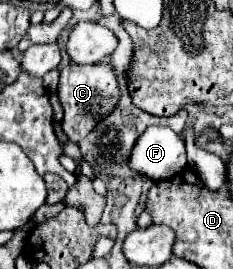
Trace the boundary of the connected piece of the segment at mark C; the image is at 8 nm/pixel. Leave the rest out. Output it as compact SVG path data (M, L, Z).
M70 63L60 71L60 83L58 83L58 97L64 107L64 119L62 119L62 131L68 135L70 141L78 143L92 131L92 127L116 107L116 101L120 101L120 91L116 77L112 73L112 67L108 63L98 65L76 65Z

